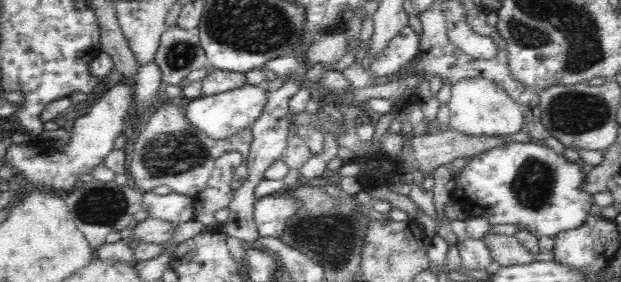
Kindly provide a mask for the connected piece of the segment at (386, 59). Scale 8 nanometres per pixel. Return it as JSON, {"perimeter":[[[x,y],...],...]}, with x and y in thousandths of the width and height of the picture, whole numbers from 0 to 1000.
{"perimeter":[[[655,89],[623,152],[620,177],[599,213],[596,255],[610,277],[633,266],[668,206],[675,170],[671,117]]]}

